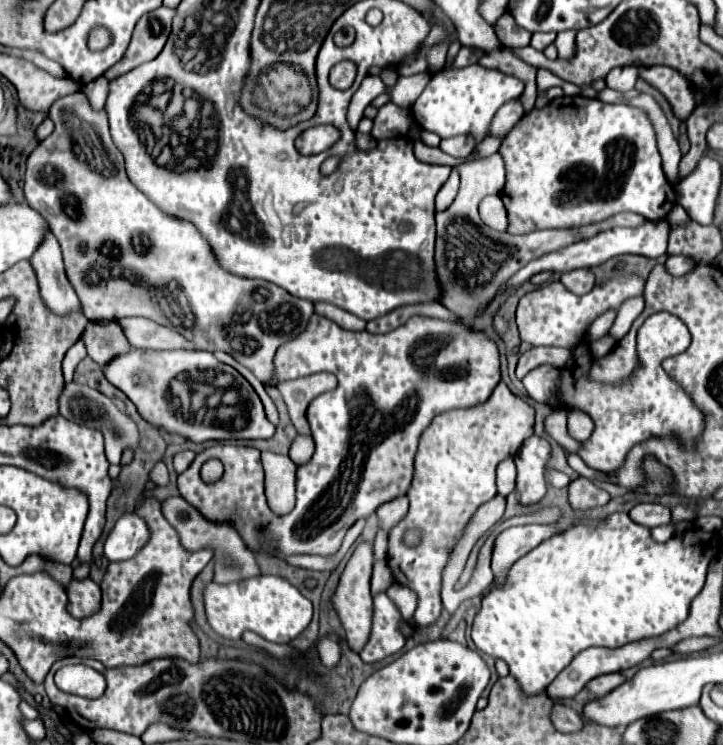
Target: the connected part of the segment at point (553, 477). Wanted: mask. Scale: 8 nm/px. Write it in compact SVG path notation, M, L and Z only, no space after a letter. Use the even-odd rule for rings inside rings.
M549 471L549 473L547 473L547 479L549 479L549 485L555 487L555 489L567 487L567 485L571 483L569 477L567 477L565 473L561 473L561 471Z

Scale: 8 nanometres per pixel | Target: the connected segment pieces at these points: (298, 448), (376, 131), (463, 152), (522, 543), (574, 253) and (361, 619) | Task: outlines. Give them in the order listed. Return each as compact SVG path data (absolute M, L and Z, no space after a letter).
M299 435L299 437L293 441L293 445L291 445L289 457L293 459L295 465L303 465L303 463L307 463L307 461L311 459L313 451L315 451L315 443L313 443L313 439L311 439L311 437L303 437L303 435Z
M387 103L379 109L377 117L373 119L371 137L375 141L401 137L401 135L407 135L409 125L411 125L411 113L407 109L397 107L395 103Z
M459 135L459 137L449 137L441 141L441 149L453 157L467 157L473 147L477 145L477 139L473 135Z
M525 525L525 527L511 527L497 535L491 555L491 569L495 573L495 587L503 583L509 567L537 547L541 541L555 535L555 527L551 525Z
M645 221L643 225L639 225L635 229L615 227L611 231L603 231L599 235L591 237L591 239L577 241L575 245L569 245L569 247L565 247L561 251L555 251L555 253L549 253L549 255L543 255L543 257L531 261L505 287L501 287L499 293L507 291L511 287L517 287L523 281L529 281L531 275L541 273L541 271L559 271L559 273L565 273L565 271L571 271L571 269L583 269L583 267L589 269L589 267L597 267L597 265L605 263L607 259L611 259L615 255L633 253L633 255L643 255L643 257L649 257L649 259L657 259L657 257L665 255L665 251L667 251L667 233L669 233L669 223L667 221Z
M359 543L349 559L349 563L345 565L345 571L341 573L339 585L331 597L331 605L337 611L337 617L345 629L345 641L349 645L351 651L359 653L367 639L369 639L369 631L371 631L373 617L373 599L371 599L371 591L369 591L369 581L371 581L371 571L373 571L373 545L371 543Z

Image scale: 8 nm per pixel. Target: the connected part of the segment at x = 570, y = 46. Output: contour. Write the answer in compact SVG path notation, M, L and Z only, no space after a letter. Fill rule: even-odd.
M577 31L557 33L555 45L557 45L557 51L559 51L559 57L561 57L561 59L573 57L573 53L575 53L575 35L577 35Z

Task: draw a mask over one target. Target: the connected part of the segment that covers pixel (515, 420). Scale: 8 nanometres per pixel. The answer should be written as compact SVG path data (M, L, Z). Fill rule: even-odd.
M501 381L493 395L489 397L487 403L469 407L469 409L453 409L437 415L431 425L423 431L419 437L419 451L415 457L415 477L413 483L407 491L409 497L409 511L407 515L391 529L389 533L389 551L387 551L387 563L391 565L393 561L393 575L397 583L409 585L419 597L417 611L413 615L413 625L415 627L427 627L437 621L441 613L441 571L449 559L451 545L459 539L463 533L465 525L473 517L479 505L487 503L489 499L495 497L497 487L495 487L495 467L499 461L513 457L517 449L523 445L525 439L529 439L534 434L535 411L526 401L521 401L515 397L509 387ZM419 527L423 531L423 539L417 547L405 547L403 543L403 533L405 529Z

